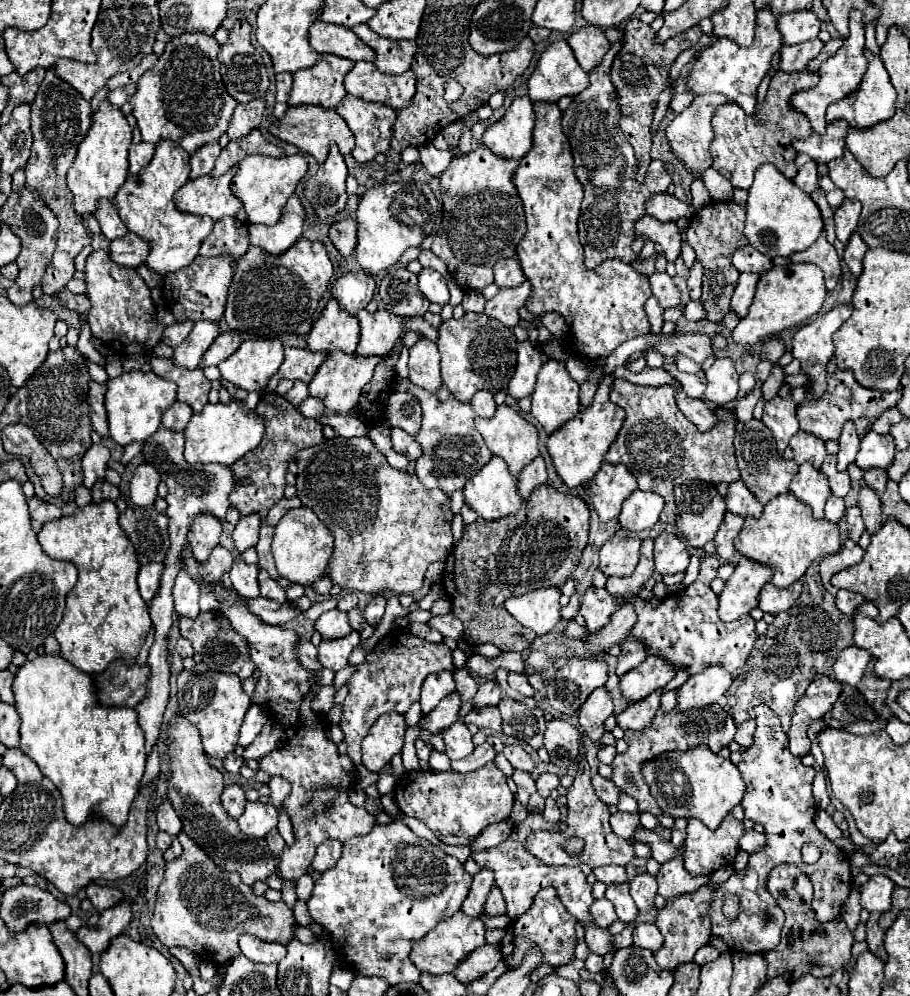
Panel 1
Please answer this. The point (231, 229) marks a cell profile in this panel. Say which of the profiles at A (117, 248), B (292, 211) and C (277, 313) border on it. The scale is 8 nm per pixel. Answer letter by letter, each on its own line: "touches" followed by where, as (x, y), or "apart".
A: apart
B: touches (248, 234)
C: touches (244, 255)

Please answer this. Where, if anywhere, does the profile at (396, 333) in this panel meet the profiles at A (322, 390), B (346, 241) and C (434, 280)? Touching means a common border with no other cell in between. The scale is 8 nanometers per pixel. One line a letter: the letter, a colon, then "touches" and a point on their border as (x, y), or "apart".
A: touches (369, 355)
B: apart
C: apart

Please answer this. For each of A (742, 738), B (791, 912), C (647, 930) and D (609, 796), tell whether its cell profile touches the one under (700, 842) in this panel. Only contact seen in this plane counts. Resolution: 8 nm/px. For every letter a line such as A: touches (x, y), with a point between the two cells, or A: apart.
A: apart
B: apart
C: apart
D: apart

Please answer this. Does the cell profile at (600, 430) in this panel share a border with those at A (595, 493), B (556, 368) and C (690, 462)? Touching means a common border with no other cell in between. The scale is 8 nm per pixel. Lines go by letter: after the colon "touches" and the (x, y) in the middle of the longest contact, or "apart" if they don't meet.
A: touches (593, 476)
B: touches (565, 423)
C: touches (623, 420)

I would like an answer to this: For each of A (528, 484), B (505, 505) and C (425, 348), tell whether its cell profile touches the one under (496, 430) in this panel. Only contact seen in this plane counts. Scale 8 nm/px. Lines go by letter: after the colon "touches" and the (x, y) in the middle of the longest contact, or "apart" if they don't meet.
A: touches (527, 464)
B: touches (505, 463)
C: apart

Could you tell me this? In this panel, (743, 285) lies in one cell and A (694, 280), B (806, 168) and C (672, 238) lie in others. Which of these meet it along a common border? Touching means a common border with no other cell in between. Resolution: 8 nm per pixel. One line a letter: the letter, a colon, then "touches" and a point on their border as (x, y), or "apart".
A: apart
B: apart
C: apart

